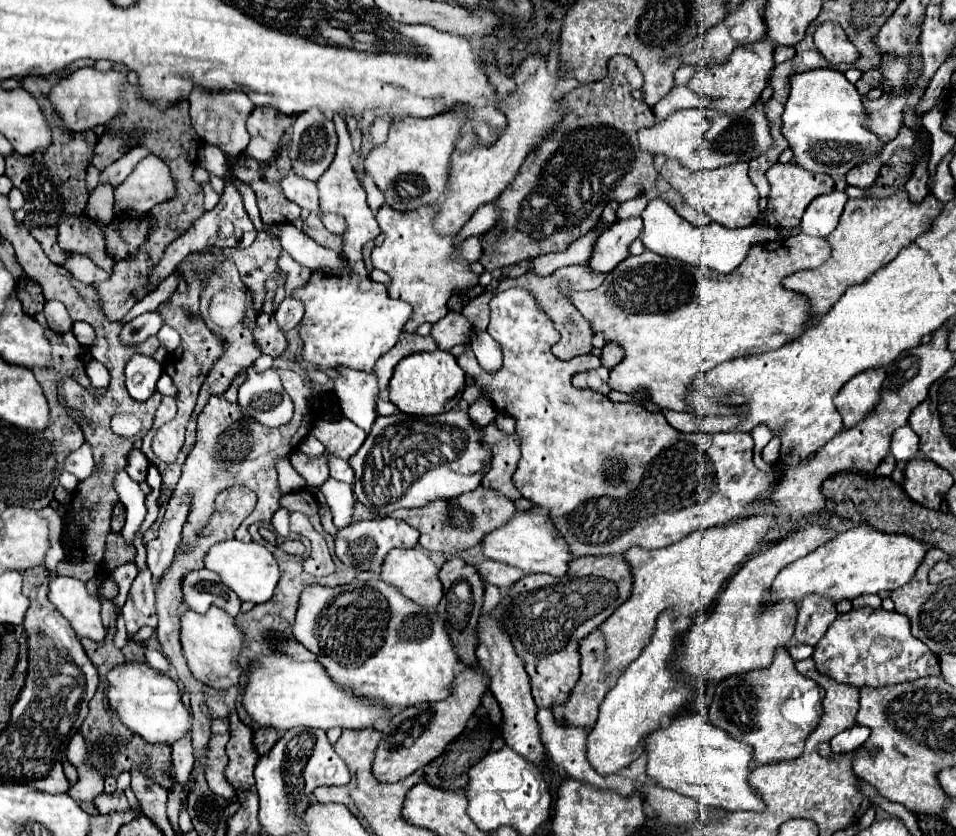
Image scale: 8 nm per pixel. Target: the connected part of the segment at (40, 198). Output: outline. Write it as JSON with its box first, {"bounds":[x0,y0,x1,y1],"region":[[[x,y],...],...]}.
{"bounds":[6,126,98,262],"region":[[[54,126],[54,144],[50,144],[46,152],[36,152],[34,156],[22,156],[14,152],[10,158],[6,158],[6,174],[12,178],[14,186],[22,190],[26,198],[26,218],[22,224],[40,242],[40,246],[52,262],[58,260],[60,248],[56,242],[58,226],[66,216],[82,212],[84,204],[88,202],[86,168],[90,166],[90,160],[94,156],[96,142],[98,138],[92,130],[72,132],[62,126]]]}

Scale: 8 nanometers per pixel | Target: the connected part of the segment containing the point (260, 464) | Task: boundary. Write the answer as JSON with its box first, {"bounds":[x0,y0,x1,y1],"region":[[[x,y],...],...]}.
{"bounds":[174,368,318,546],"region":[[[272,368],[286,392],[290,392],[296,410],[292,422],[280,426],[280,428],[268,428],[252,418],[242,416],[242,406],[238,402],[228,402],[224,396],[210,396],[208,404],[198,416],[198,438],[196,446],[188,454],[182,476],[174,488],[174,496],[190,496],[190,512],[188,520],[182,528],[182,542],[180,546],[194,546],[202,538],[202,530],[208,526],[212,514],[214,514],[214,500],[218,492],[232,488],[232,486],[244,486],[250,488],[258,496],[256,508],[250,512],[250,516],[244,520],[244,524],[236,530],[236,538],[242,542],[250,542],[250,524],[260,520],[270,520],[272,514],[280,508],[280,492],[278,492],[278,470],[276,460],[286,458],[292,450],[300,446],[300,442],[306,438],[314,424],[314,410],[312,410],[312,398],[318,398],[318,392],[314,386],[298,372],[290,368]]]}

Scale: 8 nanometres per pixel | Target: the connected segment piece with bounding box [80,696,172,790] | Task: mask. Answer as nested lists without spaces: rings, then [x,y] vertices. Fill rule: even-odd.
[[[92,698],[90,700],[90,714],[88,718],[84,720],[80,732],[84,734],[86,742],[90,744],[90,762],[104,774],[114,774],[118,776],[120,772],[124,770],[132,770],[134,764],[140,764],[140,762],[150,762],[152,768],[154,768],[154,778],[168,790],[170,784],[172,784],[172,772],[170,772],[170,748],[164,746],[164,744],[148,744],[146,740],[142,740],[142,736],[134,734],[130,728],[126,728],[116,710],[110,708],[108,702],[104,702],[102,698]]]

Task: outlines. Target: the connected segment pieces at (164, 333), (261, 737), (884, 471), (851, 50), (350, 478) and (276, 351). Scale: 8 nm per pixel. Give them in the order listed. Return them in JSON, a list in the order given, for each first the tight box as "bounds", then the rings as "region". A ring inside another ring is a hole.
[{"bounds":[156,324,180,352],"region":[[[164,324],[156,336],[160,340],[160,346],[164,346],[168,352],[174,352],[180,346],[180,334],[168,324]]]},{"bounds":[254,728,280,754],"region":[[[256,728],[254,730],[254,748],[258,754],[266,754],[272,750],[272,746],[280,740],[280,734],[276,728]]]},{"bounds":[876,454,896,476],"region":[[[888,454],[884,460],[882,460],[882,464],[876,468],[876,476],[890,476],[892,472],[894,472],[894,468],[896,468],[896,458],[892,456],[892,454]]]},{"bounds":[814,22,860,64],"region":[[[824,22],[814,34],[814,44],[830,64],[852,64],[860,58],[856,46],[836,22]]]},{"bounds":[328,456,354,484],"region":[[[332,456],[330,462],[328,462],[328,466],[330,466],[330,476],[332,478],[342,480],[346,484],[352,484],[354,482],[354,470],[350,468],[350,464],[346,460],[338,460],[336,456]]]},{"bounds":[254,314,288,358],"region":[[[272,314],[258,316],[258,332],[254,332],[254,334],[258,336],[258,344],[262,346],[264,354],[270,354],[276,358],[288,348],[286,332],[278,326],[278,322]]]}]

